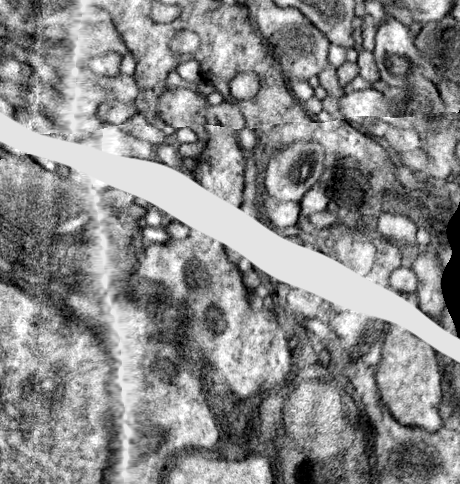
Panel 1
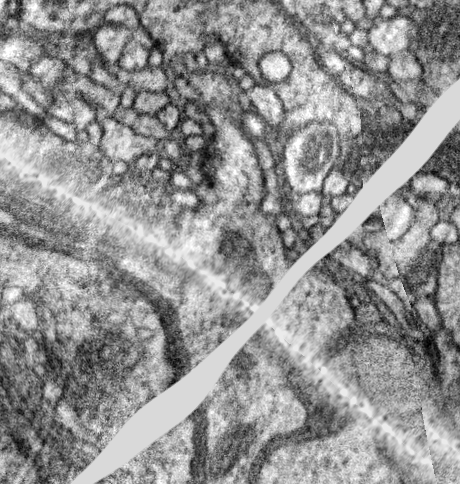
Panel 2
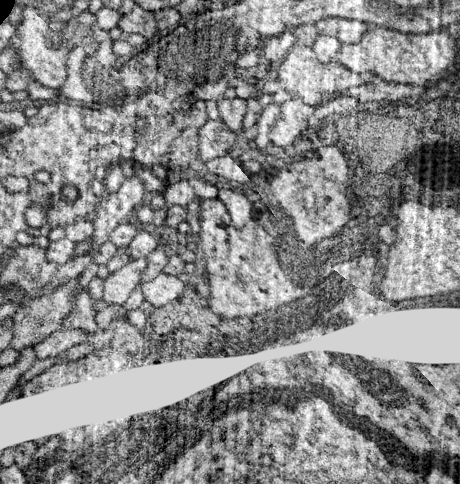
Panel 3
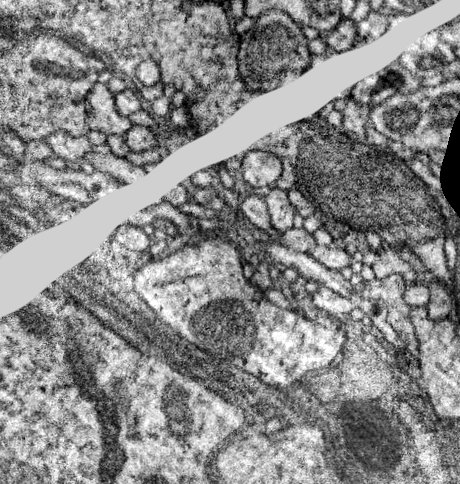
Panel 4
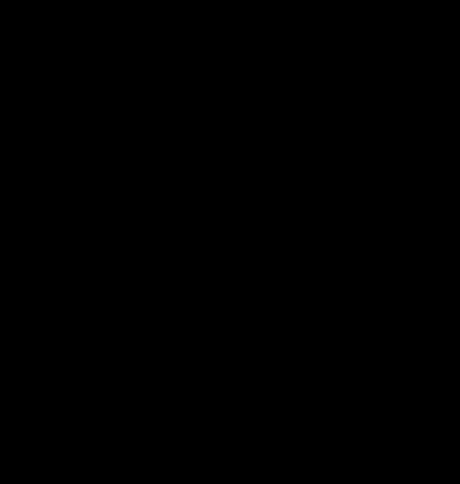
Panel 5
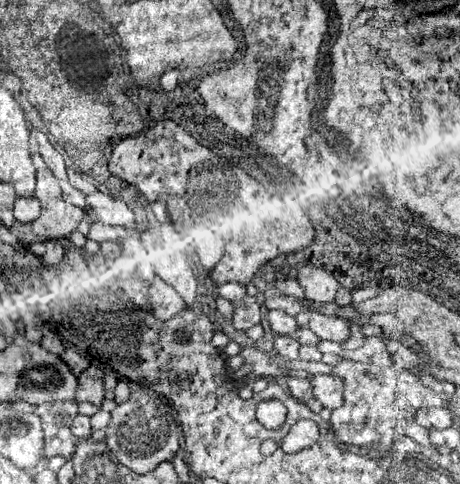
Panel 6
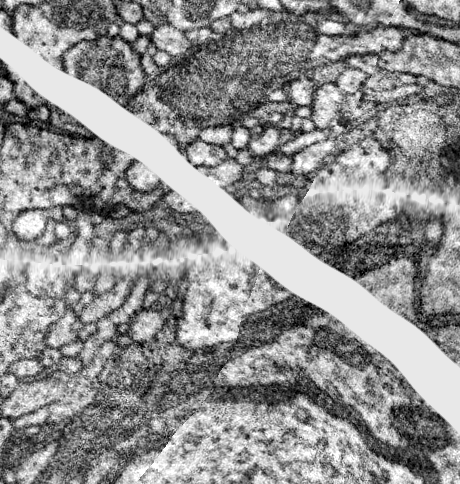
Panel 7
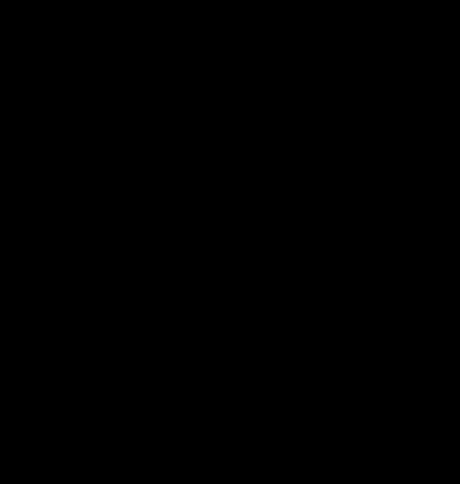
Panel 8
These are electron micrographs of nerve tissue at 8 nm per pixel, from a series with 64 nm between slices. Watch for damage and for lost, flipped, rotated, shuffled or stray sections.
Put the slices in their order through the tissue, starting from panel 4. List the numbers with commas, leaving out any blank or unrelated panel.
4, 7, 6, 3, 1, 2

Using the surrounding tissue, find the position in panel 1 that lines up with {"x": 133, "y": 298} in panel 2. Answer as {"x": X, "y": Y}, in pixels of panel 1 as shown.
{"x": 79, "y": 333}

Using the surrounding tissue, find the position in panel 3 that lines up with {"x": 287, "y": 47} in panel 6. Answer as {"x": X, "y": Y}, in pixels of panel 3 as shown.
{"x": 400, "y": 413}

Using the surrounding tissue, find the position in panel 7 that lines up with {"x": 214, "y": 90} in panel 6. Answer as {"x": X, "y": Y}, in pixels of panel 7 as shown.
{"x": 401, "y": 273}

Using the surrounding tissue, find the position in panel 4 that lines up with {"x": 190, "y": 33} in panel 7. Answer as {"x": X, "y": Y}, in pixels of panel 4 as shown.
{"x": 367, "y": 127}

